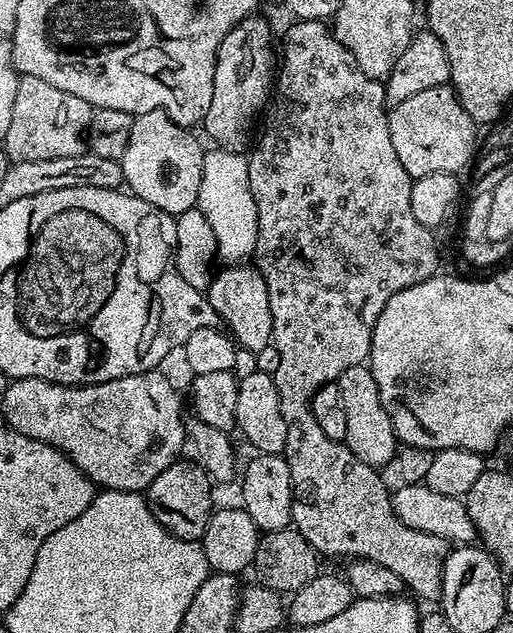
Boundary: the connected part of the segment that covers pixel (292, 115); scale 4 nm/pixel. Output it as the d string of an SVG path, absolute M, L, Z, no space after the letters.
M301 21L288 29L284 37L284 62L278 65L278 72L274 77L274 92L270 97L270 104L263 118L264 134L255 138L248 158L248 174L250 175L250 195L254 195L254 203L258 211L258 239L254 254L255 268L260 270L262 279L266 283L266 295L270 295L270 315L272 316L272 346L278 351L278 371L272 374L274 383L278 387L278 403L282 407L282 419L286 419L286 447L283 456L290 467L292 480L292 525L304 536L306 543L310 543L317 554L328 557L344 557L343 559L374 559L374 563L382 563L398 579L402 579L405 590L409 594L417 593L424 601L439 602L442 591L443 565L446 563L450 550L450 543L438 535L426 535L426 531L414 531L414 527L406 527L402 519L392 506L390 485L380 478L381 470L375 465L362 463L343 441L335 441L327 437L318 427L318 419L312 414L312 400L316 392L323 385L339 382L342 371L346 367L365 364L372 351L372 328L378 323L378 315L382 315L382 307L390 303L398 291L406 291L406 287L414 287L426 279L437 276L440 265L440 253L436 250L436 236L418 219L414 219L414 211L410 211L410 191L413 177L408 174L406 167L402 167L398 154L394 152L394 143L390 143L390 123L388 122L389 106L384 99L383 84L377 78L366 75L362 67L342 47L336 34L323 21Z

